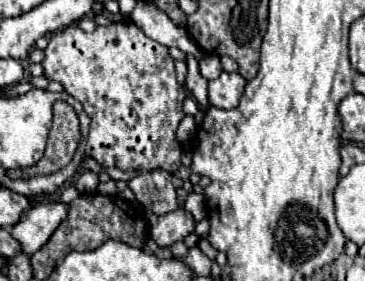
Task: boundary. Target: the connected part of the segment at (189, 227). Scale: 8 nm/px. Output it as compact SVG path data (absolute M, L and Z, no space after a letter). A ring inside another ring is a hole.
M179 207L177 211L165 213L165 215L155 215L147 211L147 219L149 219L151 235L159 247L169 247L175 241L181 241L189 233L195 231L195 219L183 207Z

